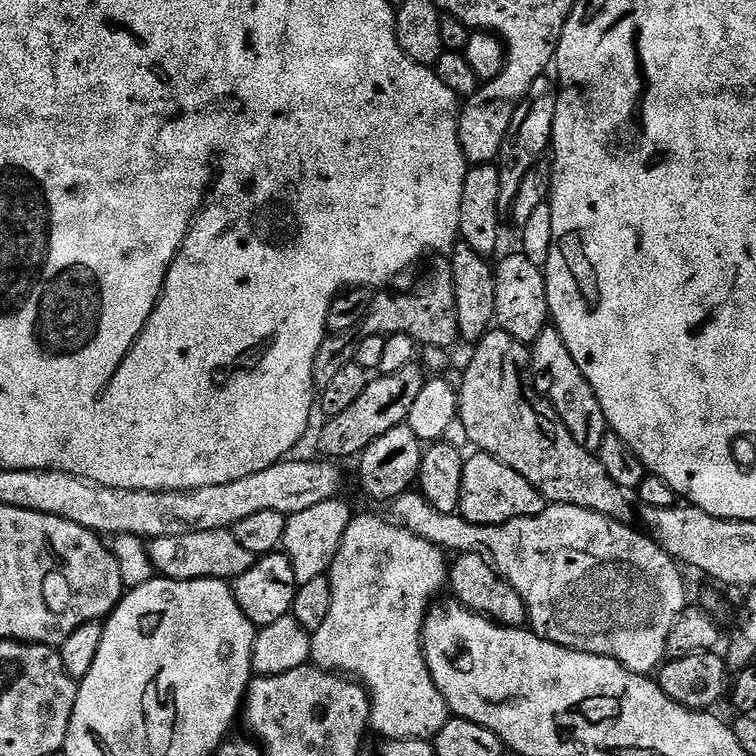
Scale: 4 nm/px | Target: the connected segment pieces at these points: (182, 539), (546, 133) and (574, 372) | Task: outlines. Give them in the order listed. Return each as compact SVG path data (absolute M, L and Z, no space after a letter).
M205 530L202 534L182 534L178 538L158 538L147 545L153 569L170 580L236 580L254 562L231 530Z
M547 75L540 76L538 82L534 82L534 86L530 86L530 90L526 94L526 98L522 98L522 102L518 106L518 110L514 110L514 118L510 122L510 130L506 134L506 142L502 142L502 150L495 166L500 173L498 174L498 186L500 187L500 207L508 210L512 207L512 199L518 194L518 186L522 186L522 178L526 178L526 174L535 164L541 163L545 159L546 153L549 151L552 142L552 127L554 126L554 114L556 113L556 97L558 95L558 84L555 79L548 80Z
M554 326L546 327L542 334L530 346L530 368L542 379L548 380L546 398L551 402L552 409L562 418L566 430L570 430L570 438L578 442L587 452L599 453L602 438L610 434L606 414L602 414L602 406L598 402L598 394L594 394L594 386L586 382L586 374L578 370L578 362L566 350L566 342L562 342L562 334Z

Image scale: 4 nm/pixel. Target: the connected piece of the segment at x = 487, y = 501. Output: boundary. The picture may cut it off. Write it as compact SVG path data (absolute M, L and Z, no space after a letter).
M482 451L472 455L476 456L469 455L464 461L462 470L459 515L464 519L482 526L494 526L530 518L544 512L546 501L543 494L534 490L534 486L530 486L530 482L526 482L526 478L522 478L518 470L510 470L510 466Z

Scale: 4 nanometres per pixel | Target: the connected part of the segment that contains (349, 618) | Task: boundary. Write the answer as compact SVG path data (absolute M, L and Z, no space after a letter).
M353 515L352 521L346 528L345 536L342 538L341 545L338 546L336 557L333 558L332 567L328 569L326 575L332 583L334 590L334 602L330 602L330 615L326 617L326 622L318 626L318 630L312 633L312 659L311 663L317 668L325 668L327 672L343 674L349 678L355 678L363 684L368 690L368 696L372 700L372 722L370 725L373 733L384 736L385 741L390 740L427 740L435 738L442 730L442 726L450 718L448 704L442 698L430 670L426 666L424 657L424 645L422 637L424 635L424 619L428 616L430 609L433 607L436 595L440 591L445 591L448 584L448 574L450 571L449 561L444 561L446 557L445 549L438 547L434 542L414 534L409 528L402 524L393 522L391 519L383 520L380 516L360 516Z

